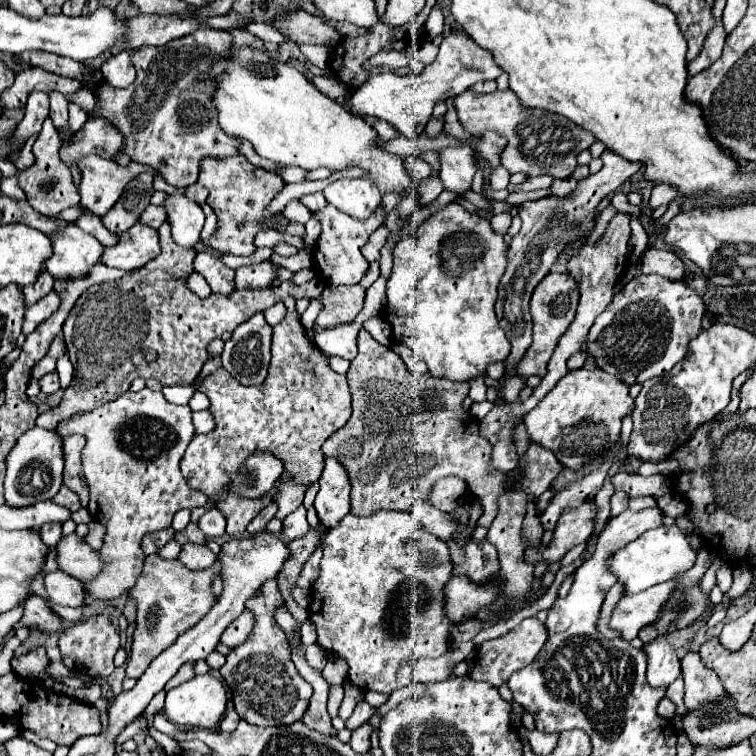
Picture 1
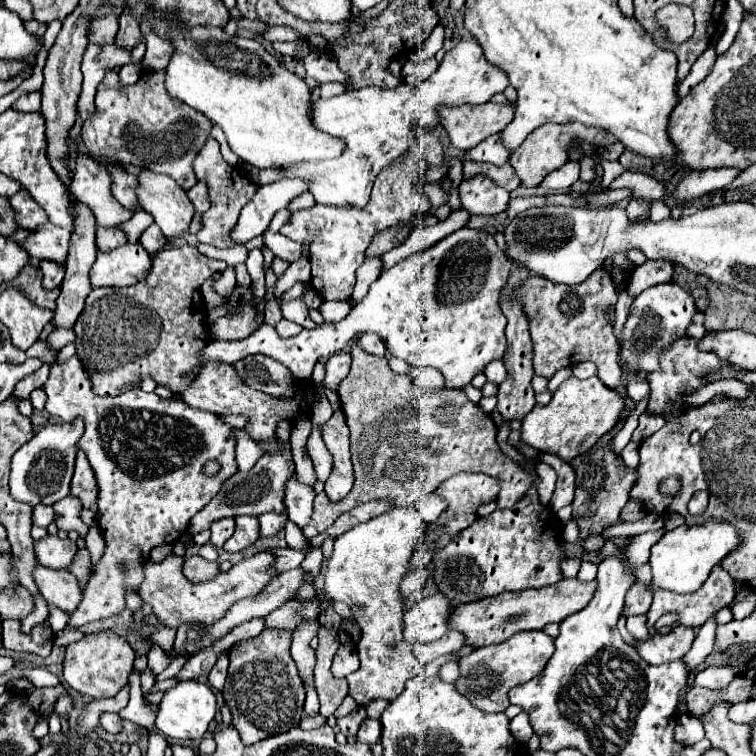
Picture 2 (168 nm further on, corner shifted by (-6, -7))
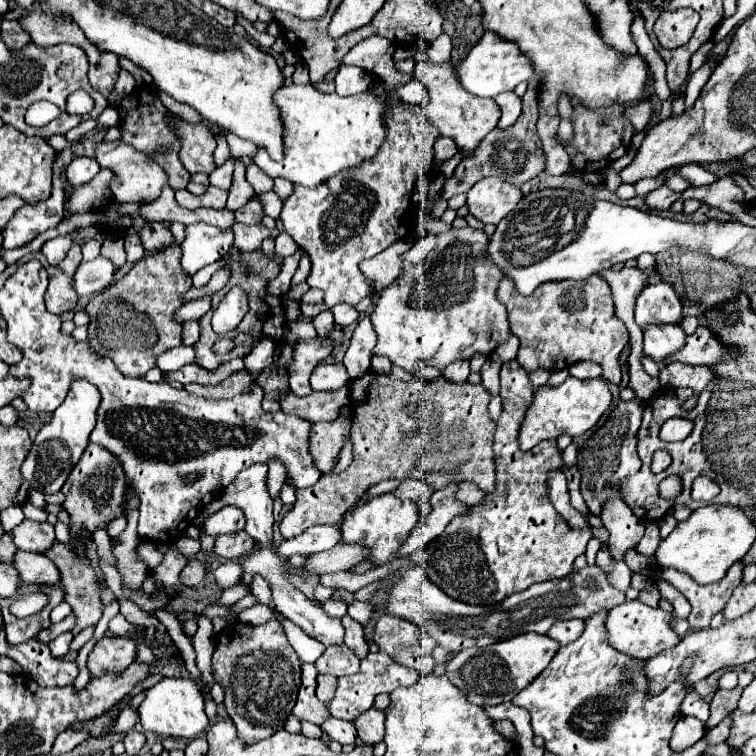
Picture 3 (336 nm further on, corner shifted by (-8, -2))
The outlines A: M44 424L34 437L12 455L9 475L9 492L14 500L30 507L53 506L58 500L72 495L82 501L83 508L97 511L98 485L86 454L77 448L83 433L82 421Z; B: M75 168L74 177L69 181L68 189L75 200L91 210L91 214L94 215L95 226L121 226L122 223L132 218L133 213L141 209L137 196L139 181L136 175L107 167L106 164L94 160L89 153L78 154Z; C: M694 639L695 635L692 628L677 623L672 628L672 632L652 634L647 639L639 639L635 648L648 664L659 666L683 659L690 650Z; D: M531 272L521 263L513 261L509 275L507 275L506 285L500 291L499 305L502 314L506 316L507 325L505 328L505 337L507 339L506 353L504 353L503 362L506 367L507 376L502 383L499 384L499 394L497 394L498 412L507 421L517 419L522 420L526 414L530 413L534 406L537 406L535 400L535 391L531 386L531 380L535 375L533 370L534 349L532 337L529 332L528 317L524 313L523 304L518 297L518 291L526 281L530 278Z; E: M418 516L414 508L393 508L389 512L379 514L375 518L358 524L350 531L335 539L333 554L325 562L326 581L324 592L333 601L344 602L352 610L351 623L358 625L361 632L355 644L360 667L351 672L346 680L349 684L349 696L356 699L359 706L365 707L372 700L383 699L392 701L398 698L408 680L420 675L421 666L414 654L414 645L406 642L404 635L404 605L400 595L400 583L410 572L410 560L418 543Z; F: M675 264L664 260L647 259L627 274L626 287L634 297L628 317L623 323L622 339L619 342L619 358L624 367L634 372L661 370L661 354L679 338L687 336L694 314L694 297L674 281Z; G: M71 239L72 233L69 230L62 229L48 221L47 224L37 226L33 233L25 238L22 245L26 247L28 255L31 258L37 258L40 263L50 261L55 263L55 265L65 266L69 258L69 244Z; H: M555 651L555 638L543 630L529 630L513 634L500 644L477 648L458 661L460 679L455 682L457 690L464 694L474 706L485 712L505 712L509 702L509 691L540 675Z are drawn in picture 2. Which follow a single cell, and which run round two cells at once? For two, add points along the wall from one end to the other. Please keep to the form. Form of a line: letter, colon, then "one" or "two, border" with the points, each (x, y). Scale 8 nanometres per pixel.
A: two, border (78, 448), (75, 453), (74, 468), (70, 481), (70, 494)
B: two, border (108, 167), (107, 170), (112, 179), (112, 194), (132, 213)
C: one
D: one
E: one
F: two, border (673, 280), (650, 285), (634, 297)
G: one
H: one

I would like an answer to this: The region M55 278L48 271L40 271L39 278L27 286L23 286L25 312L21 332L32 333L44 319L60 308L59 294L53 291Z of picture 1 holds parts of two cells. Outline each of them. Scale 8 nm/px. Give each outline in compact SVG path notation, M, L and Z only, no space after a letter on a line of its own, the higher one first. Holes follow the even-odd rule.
M40 271L39 278L27 286L23 286L23 295L25 298L25 308L34 305L36 301L46 297L48 293L53 291L55 278L48 273L48 271Z
M52 291L43 299L36 301L34 305L25 308L21 332L26 336L32 333L40 323L44 322L44 319L50 317L58 308L60 308L59 294Z

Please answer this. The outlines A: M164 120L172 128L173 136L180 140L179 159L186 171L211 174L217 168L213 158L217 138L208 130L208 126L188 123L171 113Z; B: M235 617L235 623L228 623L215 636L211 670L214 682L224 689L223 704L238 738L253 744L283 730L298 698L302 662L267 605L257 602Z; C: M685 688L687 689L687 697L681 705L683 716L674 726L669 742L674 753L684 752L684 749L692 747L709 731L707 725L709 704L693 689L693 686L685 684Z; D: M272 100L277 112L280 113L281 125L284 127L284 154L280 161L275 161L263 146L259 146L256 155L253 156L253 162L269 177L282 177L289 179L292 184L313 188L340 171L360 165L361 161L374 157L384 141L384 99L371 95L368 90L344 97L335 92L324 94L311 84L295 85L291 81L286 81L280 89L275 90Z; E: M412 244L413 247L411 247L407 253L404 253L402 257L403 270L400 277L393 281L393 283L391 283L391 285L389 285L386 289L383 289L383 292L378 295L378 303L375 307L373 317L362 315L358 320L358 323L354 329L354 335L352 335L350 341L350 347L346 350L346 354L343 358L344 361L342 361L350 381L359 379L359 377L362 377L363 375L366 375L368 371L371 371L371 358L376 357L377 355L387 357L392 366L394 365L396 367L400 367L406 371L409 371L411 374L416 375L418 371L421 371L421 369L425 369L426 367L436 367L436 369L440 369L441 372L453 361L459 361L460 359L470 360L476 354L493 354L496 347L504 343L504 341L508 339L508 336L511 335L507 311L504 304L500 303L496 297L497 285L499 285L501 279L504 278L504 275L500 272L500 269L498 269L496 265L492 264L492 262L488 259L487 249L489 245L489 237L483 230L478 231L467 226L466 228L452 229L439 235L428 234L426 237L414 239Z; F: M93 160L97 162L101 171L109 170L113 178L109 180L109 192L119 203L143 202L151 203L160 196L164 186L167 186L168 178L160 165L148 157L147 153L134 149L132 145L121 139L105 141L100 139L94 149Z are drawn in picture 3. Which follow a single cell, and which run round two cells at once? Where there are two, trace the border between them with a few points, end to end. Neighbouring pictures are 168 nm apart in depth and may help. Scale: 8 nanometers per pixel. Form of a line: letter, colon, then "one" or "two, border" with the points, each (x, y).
A: one
B: two, border (275, 617), (259, 624), (237, 621)
C: two, border (683, 716), (695, 716), (703, 724), (706, 731)
D: one
E: two, border (373, 317), (376, 342), (371, 350), (371, 357)
F: one

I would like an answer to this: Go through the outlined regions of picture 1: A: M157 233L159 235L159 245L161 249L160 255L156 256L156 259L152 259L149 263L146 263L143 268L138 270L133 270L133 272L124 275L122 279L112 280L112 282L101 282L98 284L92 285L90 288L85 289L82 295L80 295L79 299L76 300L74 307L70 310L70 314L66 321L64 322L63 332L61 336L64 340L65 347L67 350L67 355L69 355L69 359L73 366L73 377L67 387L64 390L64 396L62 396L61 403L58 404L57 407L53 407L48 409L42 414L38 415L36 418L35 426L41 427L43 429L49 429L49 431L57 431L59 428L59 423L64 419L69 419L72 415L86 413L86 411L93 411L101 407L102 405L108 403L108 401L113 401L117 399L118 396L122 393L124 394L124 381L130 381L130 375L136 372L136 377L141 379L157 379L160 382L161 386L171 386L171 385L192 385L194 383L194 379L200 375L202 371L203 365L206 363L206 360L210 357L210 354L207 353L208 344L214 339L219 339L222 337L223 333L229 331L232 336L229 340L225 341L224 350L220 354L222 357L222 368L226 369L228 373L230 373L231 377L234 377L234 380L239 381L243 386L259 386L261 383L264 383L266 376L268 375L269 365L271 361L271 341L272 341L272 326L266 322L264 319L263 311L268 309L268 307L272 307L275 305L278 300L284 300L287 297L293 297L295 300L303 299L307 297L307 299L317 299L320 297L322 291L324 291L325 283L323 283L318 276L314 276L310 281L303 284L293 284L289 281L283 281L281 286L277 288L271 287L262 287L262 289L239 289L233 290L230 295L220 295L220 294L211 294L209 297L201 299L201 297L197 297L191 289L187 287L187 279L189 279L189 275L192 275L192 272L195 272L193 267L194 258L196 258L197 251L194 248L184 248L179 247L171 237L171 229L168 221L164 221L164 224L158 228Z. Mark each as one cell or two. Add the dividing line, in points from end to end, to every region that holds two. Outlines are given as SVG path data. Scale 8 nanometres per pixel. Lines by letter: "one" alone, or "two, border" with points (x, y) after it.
A: two, border (262, 312), (257, 310), (241, 322), (231, 333)

